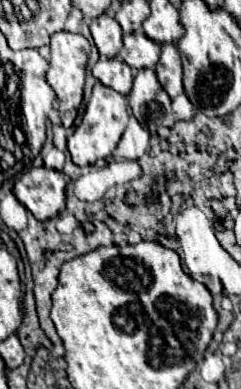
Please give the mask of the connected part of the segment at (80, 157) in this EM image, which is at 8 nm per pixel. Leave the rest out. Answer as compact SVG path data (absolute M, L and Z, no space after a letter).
M95 83L91 101L89 101L85 115L83 115L83 121L75 129L75 133L67 139L67 147L69 147L73 163L79 167L85 167L85 165L93 165L97 159L111 157L125 127L127 127L127 121L129 121L127 99L121 97L121 93L117 93L115 89L109 89L101 83Z

